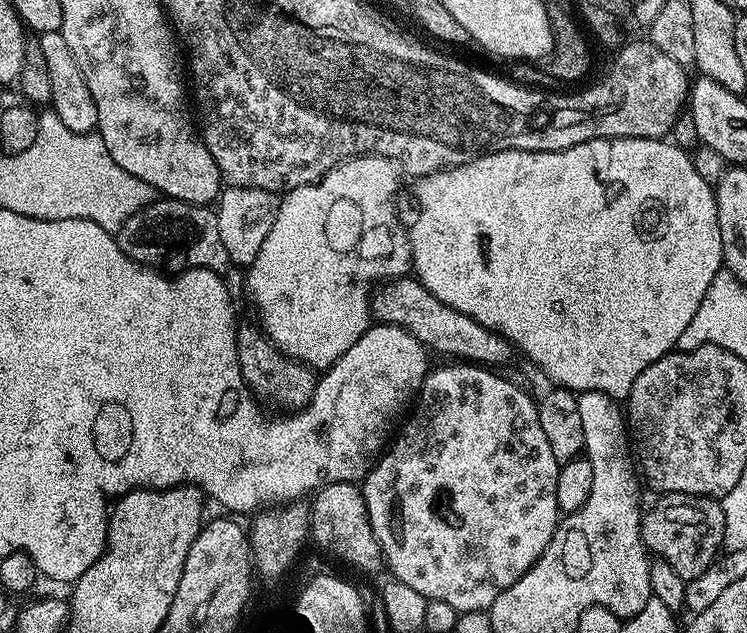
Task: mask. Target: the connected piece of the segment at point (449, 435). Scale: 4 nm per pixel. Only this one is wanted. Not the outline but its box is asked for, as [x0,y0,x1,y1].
[362,362,562,614]

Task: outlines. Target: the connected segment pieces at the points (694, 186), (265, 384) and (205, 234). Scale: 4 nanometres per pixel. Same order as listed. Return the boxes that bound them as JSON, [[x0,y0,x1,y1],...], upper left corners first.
[[407,136,724,402],[236,323,317,410],[114,198,230,274]]

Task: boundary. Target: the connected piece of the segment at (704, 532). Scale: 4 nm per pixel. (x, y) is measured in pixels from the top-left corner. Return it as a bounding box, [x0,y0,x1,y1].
[640,492,724,582]

